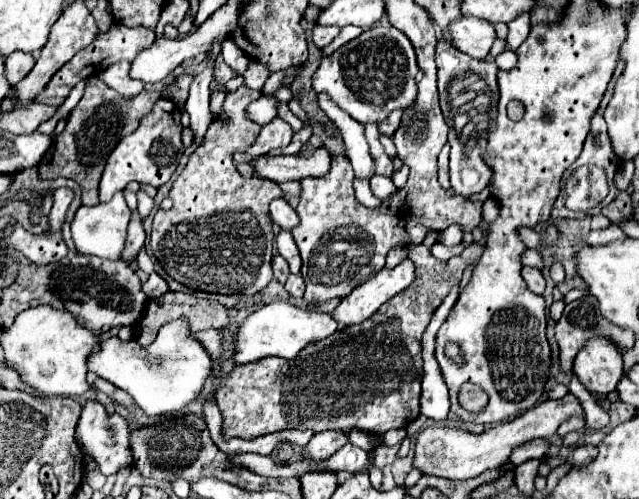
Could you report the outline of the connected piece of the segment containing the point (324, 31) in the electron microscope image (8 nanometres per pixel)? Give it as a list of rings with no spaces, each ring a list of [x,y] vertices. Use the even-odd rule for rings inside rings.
[[[315,26],[313,28],[313,42],[319,46],[319,48],[325,48],[333,42],[333,38],[341,32],[341,28],[337,26]]]

